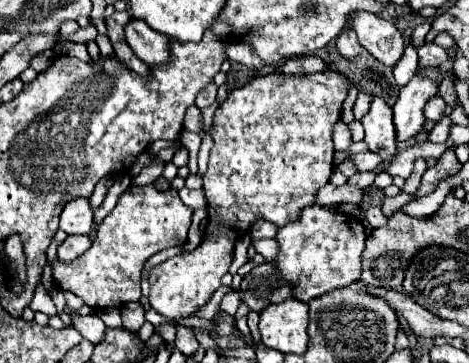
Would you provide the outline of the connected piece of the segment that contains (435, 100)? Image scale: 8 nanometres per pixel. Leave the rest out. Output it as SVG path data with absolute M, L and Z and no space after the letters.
M433 96L425 106L423 106L423 114L427 120L439 120L443 116L443 108L445 108L445 102L441 96Z

